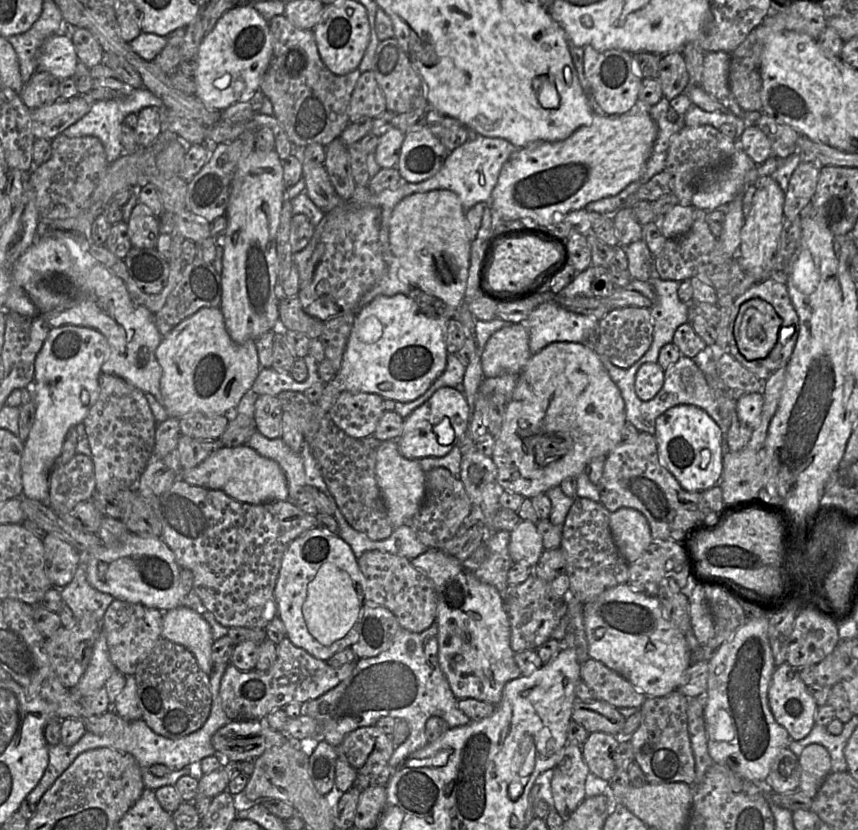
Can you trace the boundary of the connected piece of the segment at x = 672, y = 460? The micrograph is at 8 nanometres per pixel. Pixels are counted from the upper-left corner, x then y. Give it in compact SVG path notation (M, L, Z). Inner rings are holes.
M679 404L661 414L656 419L655 428L659 459L685 491L702 492L719 484L724 455L722 432L707 412L695 405ZM703 449L711 453L710 461L704 469L699 465Z

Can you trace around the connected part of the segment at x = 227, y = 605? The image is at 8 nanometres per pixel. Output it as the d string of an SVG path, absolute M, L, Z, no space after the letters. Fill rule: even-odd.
M177 479L159 496L161 539L171 549L180 568L189 569L194 576L193 591L207 611L224 627L265 629L278 615L274 589L282 557L289 544L304 532L317 527L316 516L297 508L291 501L245 504L222 491L193 486Z

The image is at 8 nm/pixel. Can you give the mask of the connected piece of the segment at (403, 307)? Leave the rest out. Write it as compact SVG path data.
M406 294L375 297L355 314L354 325L346 344L341 367L334 378L324 385L316 404L328 413L343 391L376 393L384 399L398 402L411 402L417 399L428 390L446 368L448 351L445 338L449 320L447 317L425 316L414 300Z

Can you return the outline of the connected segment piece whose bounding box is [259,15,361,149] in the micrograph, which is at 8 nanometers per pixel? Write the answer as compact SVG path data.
M284 15L274 16L268 25L273 49L259 90L270 100L274 117L295 148L304 149L312 143L327 146L350 123L348 108L361 72L332 73L321 60L313 30L296 28Z

